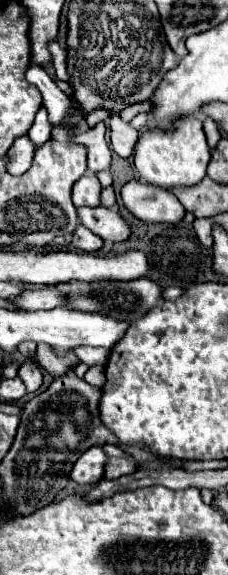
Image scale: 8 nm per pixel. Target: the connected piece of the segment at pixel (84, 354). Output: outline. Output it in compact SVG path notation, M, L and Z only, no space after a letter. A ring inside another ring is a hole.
M74 347L72 353L86 365L102 365L108 361L108 349L102 349L102 347Z

